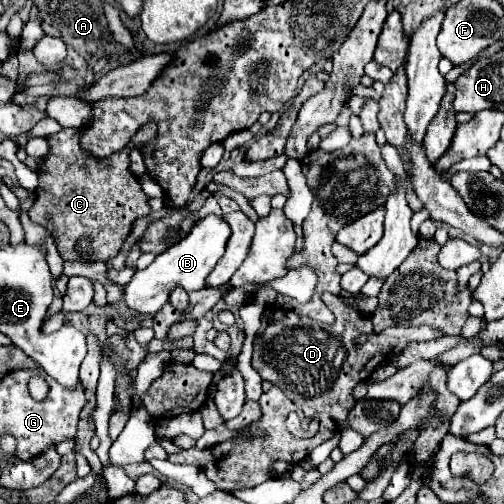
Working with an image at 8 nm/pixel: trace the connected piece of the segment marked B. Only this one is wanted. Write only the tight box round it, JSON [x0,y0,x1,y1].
[123,216,229,314]

